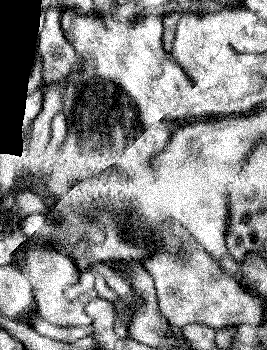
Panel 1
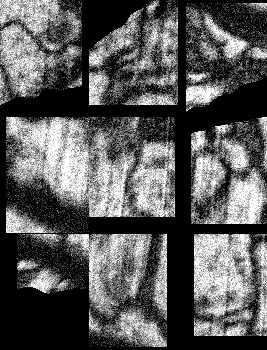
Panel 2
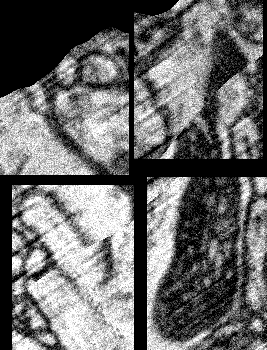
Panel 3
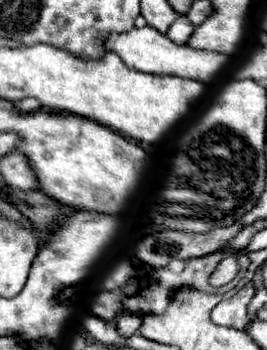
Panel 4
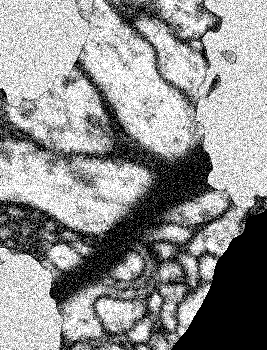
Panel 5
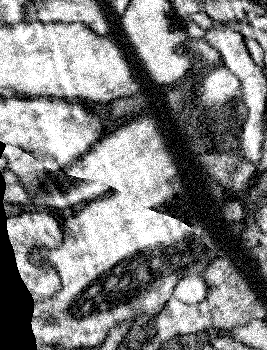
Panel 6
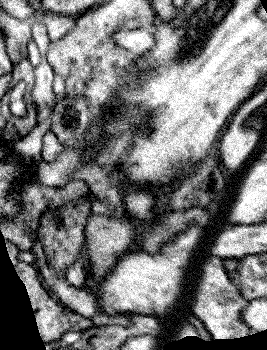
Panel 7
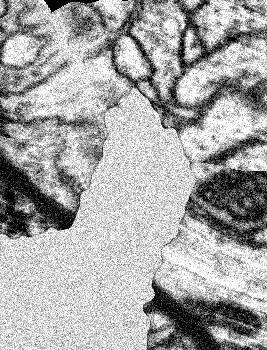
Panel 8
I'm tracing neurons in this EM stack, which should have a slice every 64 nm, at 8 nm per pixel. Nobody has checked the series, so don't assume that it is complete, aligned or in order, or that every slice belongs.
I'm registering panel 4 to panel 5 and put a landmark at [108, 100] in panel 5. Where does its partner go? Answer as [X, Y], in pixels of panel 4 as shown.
[113, 125]

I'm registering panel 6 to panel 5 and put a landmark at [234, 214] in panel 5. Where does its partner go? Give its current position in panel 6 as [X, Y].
[258, 158]

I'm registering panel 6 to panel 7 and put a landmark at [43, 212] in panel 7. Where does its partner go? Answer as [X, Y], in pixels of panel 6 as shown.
[228, 155]

